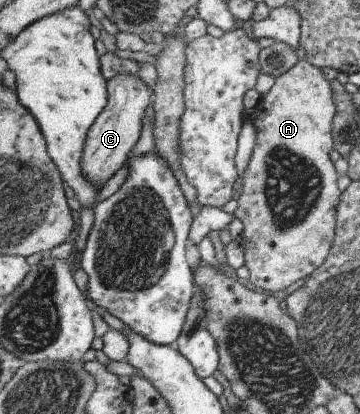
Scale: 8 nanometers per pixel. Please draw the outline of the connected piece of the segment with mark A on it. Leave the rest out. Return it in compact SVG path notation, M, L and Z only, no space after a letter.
M307 60L297 62L289 72L276 77L274 85L269 91L260 94L260 99L256 105L252 120L256 131L256 142L253 153L249 158L245 171L240 173L241 194L236 200L238 207L234 214L243 223L243 232L239 236L240 244L243 246L245 262L244 265L249 269L250 277L248 280L255 287L267 289L267 291L283 291L295 281L310 276L315 269L321 267L325 258L329 255L334 242L336 228L336 211L342 194L337 186L338 176L335 172L333 162L329 159L328 153L334 149L334 139L332 138L332 121L335 117L336 107L334 102L333 82L326 81L321 73L321 68L311 65Z

